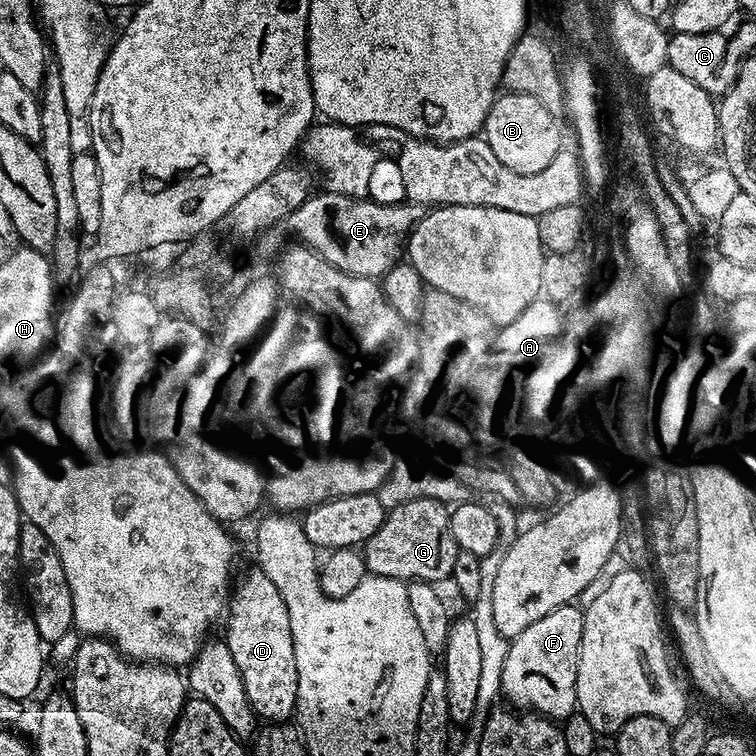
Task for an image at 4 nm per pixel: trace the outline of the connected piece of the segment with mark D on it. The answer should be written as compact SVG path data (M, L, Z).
M259 566L252 569L235 581L226 604L226 620L228 629L222 636L223 643L230 646L230 654L234 654L234 662L238 665L238 674L242 674L242 686L246 686L246 698L252 703L252 710L264 722L284 722L296 711L298 698L298 666L294 662L294 638L290 630L290 614L286 610L286 602L282 602L282 594L278 594L278 586L266 578Z

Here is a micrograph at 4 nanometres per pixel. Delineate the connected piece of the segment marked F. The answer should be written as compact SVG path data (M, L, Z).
M575 603L563 604L538 618L538 622L530 622L522 634L511 637L508 653L504 656L506 666L502 666L500 687L503 699L509 705L538 712L557 722L567 720L577 711L576 671L583 621L583 611Z

